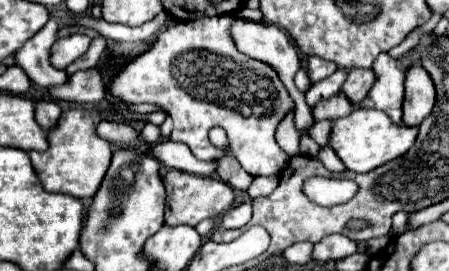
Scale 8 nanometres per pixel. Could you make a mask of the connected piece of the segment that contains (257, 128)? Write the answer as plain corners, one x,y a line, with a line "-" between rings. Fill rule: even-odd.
211,16
211,18
197,18
191,22
177,22
175,26
161,32
153,48
133,62
125,66
125,70
111,80
109,90
113,96
127,104
141,104
149,102
163,108
175,122
175,140
189,146
195,158
199,160
221,160
225,156
235,158
245,172
251,176
271,176
281,174
287,164
287,154
279,148
275,140
275,132
279,122
295,108
293,98
285,90
279,74
265,62
253,60
241,54
229,36
229,24
233,16
-
213,126
221,126
227,132
229,146
227,150
219,150
209,140
209,130

